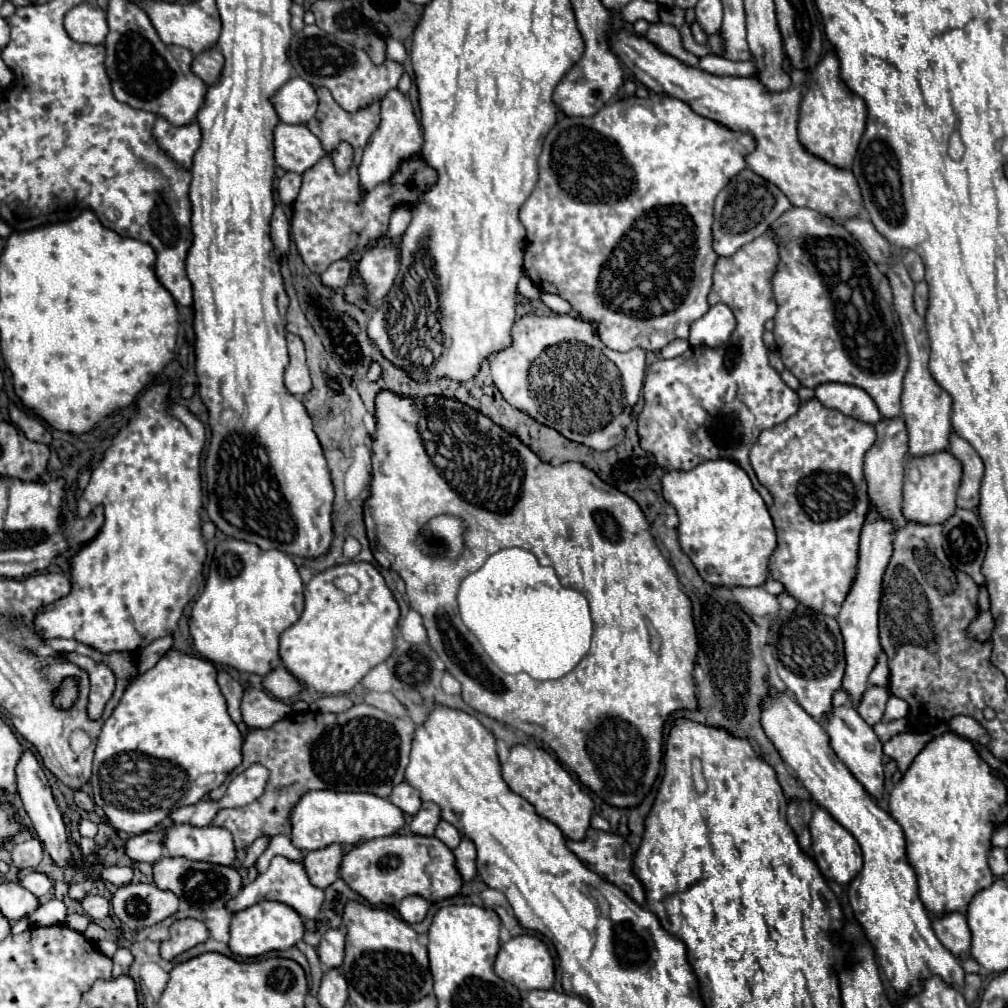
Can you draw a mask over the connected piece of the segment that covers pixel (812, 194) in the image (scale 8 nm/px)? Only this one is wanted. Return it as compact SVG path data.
M624 30L610 36L610 48L652 92L680 98L688 102L698 114L712 118L732 130L752 132L756 136L758 146L752 154L748 154L748 166L762 178L768 178L768 182L776 184L794 206L816 210L836 222L860 216L862 194L854 174L850 170L834 168L824 160L808 154L798 142L796 122L806 78L804 72L792 70L790 90L780 94L768 94L756 78L706 74L700 68L684 66L680 60L656 50L656 46L650 44L644 36L628 34Z

